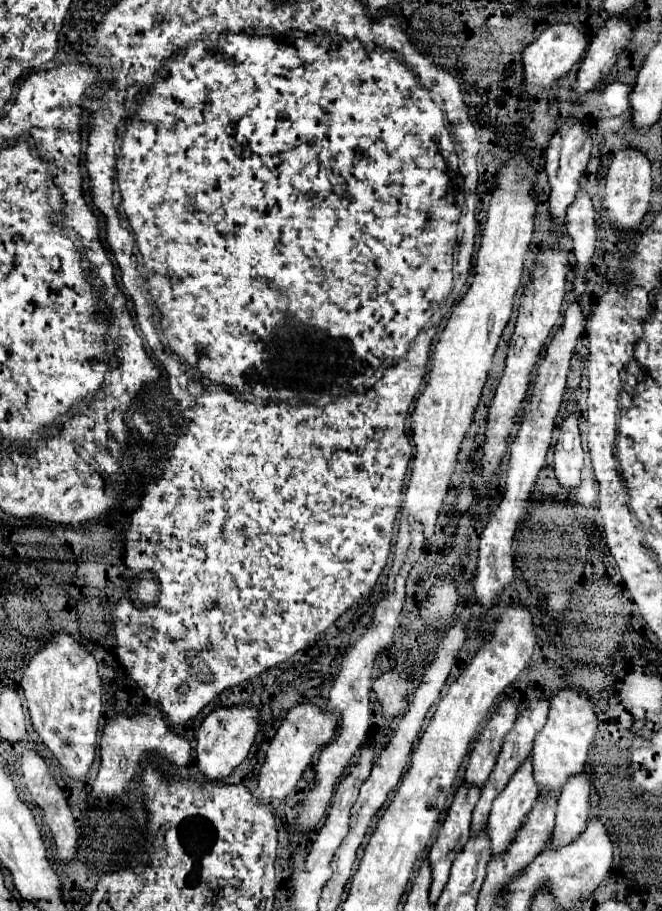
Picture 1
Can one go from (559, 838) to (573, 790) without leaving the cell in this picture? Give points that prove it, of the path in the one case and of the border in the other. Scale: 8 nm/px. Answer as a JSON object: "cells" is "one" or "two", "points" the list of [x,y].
{"cells":"one","points":[[569,814]]}

